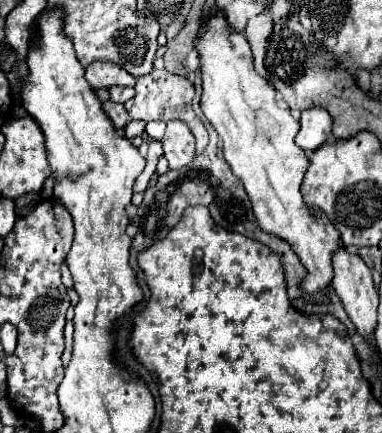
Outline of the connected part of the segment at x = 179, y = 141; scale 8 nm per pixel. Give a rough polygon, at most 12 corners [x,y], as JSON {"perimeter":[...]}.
{"perimeter":[[168,123],[162,145],[170,169],[194,159],[186,123]]}

